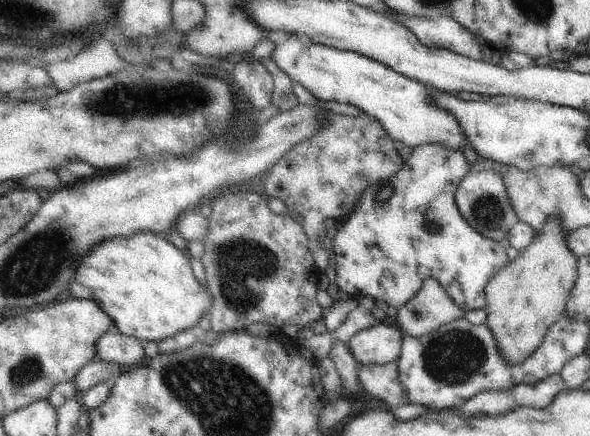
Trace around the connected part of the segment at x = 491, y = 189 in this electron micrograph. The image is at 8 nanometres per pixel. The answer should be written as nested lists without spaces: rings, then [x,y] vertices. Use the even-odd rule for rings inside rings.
[[[469,169],[468,175],[462,179],[462,183],[456,191],[456,203],[470,227],[473,227],[484,237],[492,238],[497,242],[505,243],[510,228],[519,221],[514,213],[514,207],[510,203],[502,175],[498,175],[494,170],[476,171],[476,169]]]

